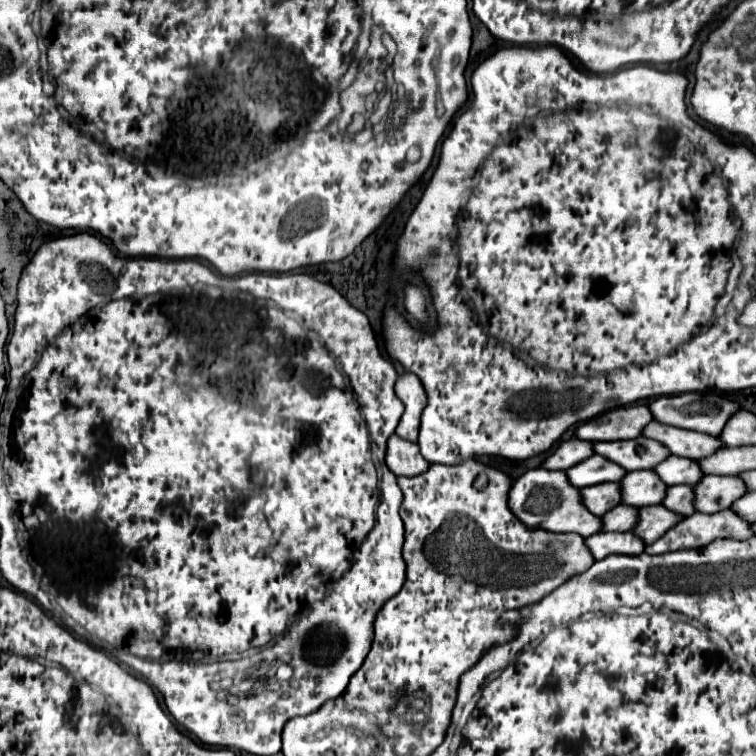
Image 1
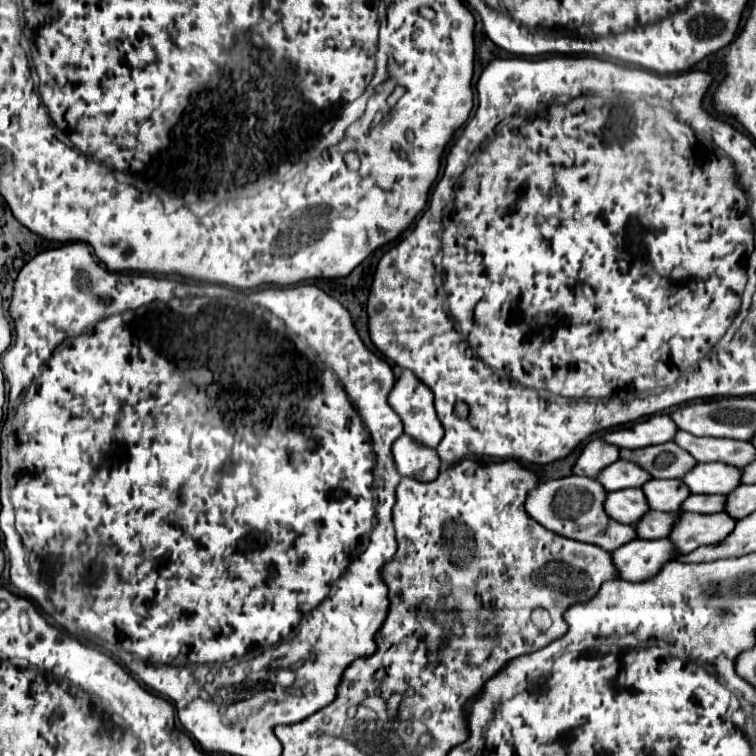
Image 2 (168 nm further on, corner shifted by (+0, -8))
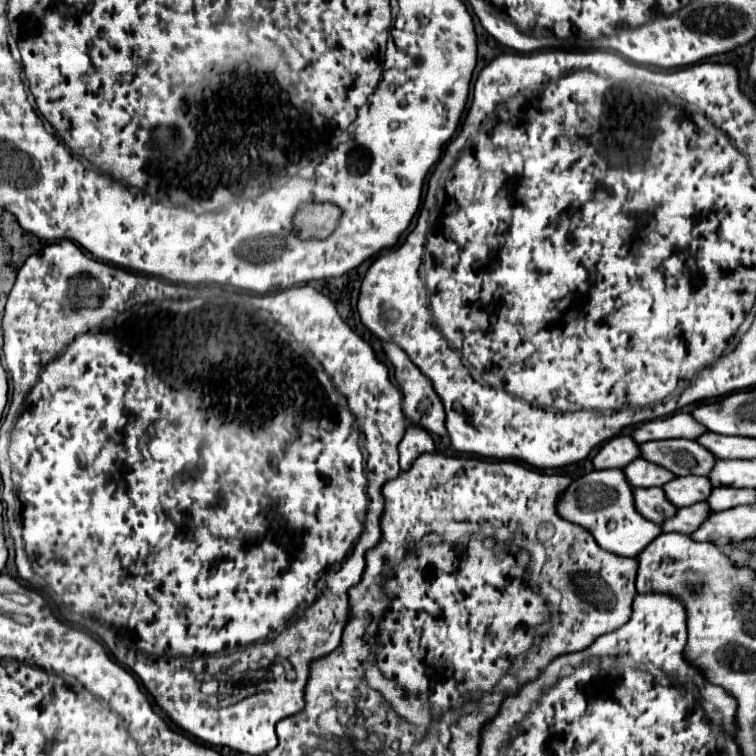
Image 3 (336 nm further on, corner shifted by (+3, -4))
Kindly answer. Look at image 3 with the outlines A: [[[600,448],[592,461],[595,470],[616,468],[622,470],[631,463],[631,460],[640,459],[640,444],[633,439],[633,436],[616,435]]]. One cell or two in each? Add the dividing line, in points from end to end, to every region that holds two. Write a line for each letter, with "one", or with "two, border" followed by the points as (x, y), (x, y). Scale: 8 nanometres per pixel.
A: one

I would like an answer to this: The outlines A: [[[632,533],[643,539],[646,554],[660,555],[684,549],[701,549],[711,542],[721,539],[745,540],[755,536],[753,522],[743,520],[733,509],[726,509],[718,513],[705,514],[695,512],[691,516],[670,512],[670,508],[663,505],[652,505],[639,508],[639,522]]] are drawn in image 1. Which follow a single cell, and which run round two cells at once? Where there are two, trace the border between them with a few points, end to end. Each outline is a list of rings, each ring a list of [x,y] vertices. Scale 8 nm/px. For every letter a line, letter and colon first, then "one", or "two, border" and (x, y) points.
A: two, border (685, 517), (663, 535), (646, 545)

